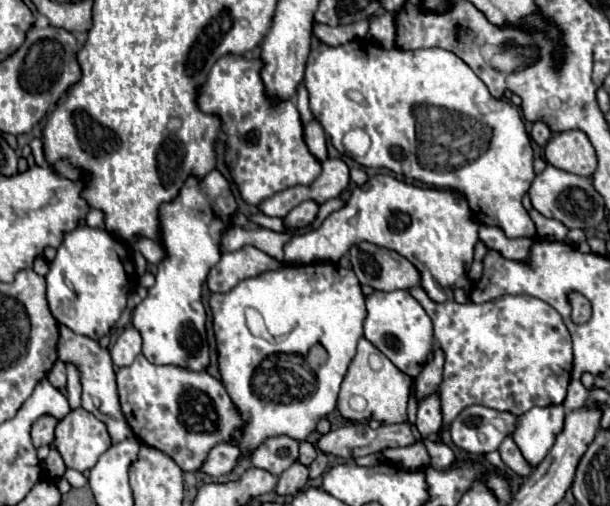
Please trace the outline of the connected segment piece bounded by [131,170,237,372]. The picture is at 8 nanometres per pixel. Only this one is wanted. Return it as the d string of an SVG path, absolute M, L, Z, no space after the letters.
M211 170L203 178L203 182L189 178L183 190L179 192L179 196L173 202L161 206L161 244L167 252L167 258L157 266L155 284L147 290L147 298L135 306L131 316L133 328L143 338L143 356L151 364L171 364L171 366L179 366L195 372L207 370L211 362L211 354L209 354L209 342L207 342L207 326L205 326L207 314L201 302L201 288L211 266L215 266L221 258L221 246L219 246L221 234L231 224L231 214L235 212L235 208L237 204L231 194L229 182L217 170Z

